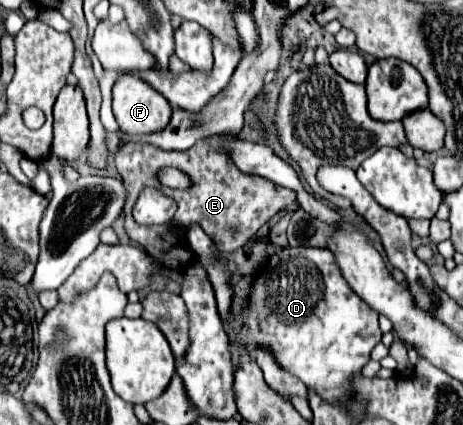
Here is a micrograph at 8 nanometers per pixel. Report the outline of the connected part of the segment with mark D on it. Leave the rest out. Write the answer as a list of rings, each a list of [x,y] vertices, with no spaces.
[[[286,247],[276,249],[262,271],[250,285],[246,307],[246,329],[250,339],[258,345],[258,339],[270,339],[274,343],[274,355],[282,367],[288,367],[292,375],[298,375],[306,387],[318,391],[326,401],[342,401],[350,397],[350,377],[370,361],[370,351],[382,339],[378,327],[378,313],[374,313],[346,283],[336,263],[334,253],[324,247]]]

